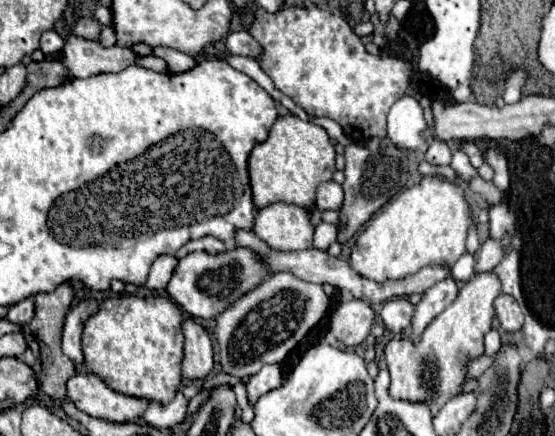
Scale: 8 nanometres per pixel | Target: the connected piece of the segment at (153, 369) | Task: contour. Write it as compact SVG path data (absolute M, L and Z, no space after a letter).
M113 296L85 322L81 346L85 368L99 376L111 390L133 398L169 404L181 384L181 362L185 336L181 332L181 310L165 296Z

